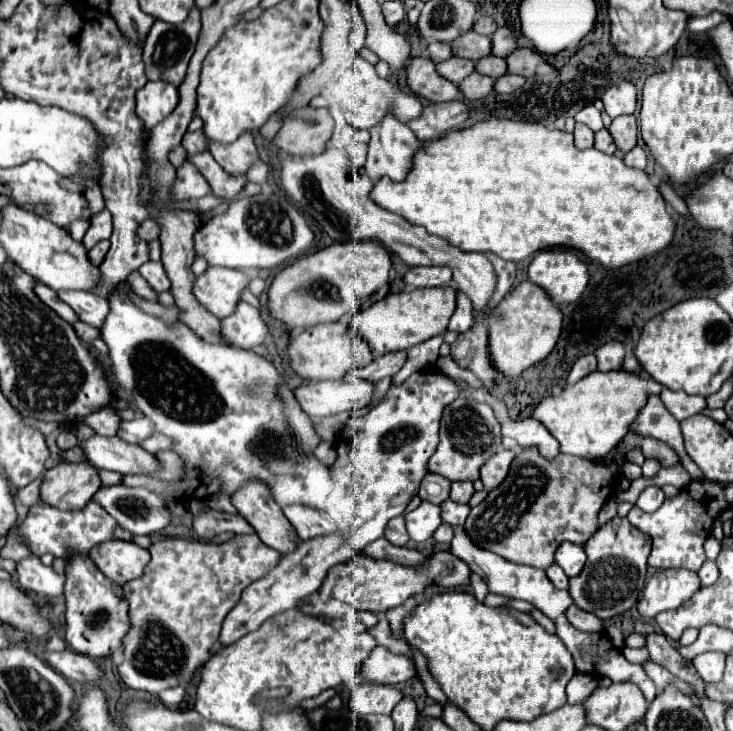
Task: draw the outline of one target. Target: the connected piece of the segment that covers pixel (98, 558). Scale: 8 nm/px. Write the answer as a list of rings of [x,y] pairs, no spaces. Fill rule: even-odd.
[[[110,540],[98,544],[96,548],[90,550],[88,556],[94,560],[100,572],[110,580],[114,580],[116,584],[140,578],[150,560],[148,550],[140,548],[134,542],[124,542],[124,540]]]

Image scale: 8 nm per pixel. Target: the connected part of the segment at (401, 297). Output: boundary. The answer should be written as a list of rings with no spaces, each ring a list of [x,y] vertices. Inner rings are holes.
[[[452,286],[416,288],[410,292],[402,290],[386,296],[384,300],[374,302],[366,310],[356,312],[350,330],[356,332],[356,336],[364,338],[372,346],[372,350],[378,356],[382,356],[388,352],[412,348],[432,336],[444,334],[454,310],[456,310],[456,288]]]

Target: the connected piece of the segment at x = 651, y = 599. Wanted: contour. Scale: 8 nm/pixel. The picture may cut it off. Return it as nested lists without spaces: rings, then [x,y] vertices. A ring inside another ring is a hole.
[[[684,568],[658,570],[646,582],[640,600],[636,604],[640,616],[654,618],[664,610],[674,610],[682,606],[692,594],[700,588],[700,580],[696,572]]]

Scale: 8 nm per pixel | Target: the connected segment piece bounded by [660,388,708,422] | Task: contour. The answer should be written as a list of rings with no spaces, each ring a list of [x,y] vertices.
[[[668,388],[662,390],[660,394],[662,402],[666,404],[666,408],[670,410],[670,414],[680,422],[686,420],[688,416],[700,414],[702,410],[706,410],[706,398],[702,396],[688,396],[686,392],[672,392]]]

